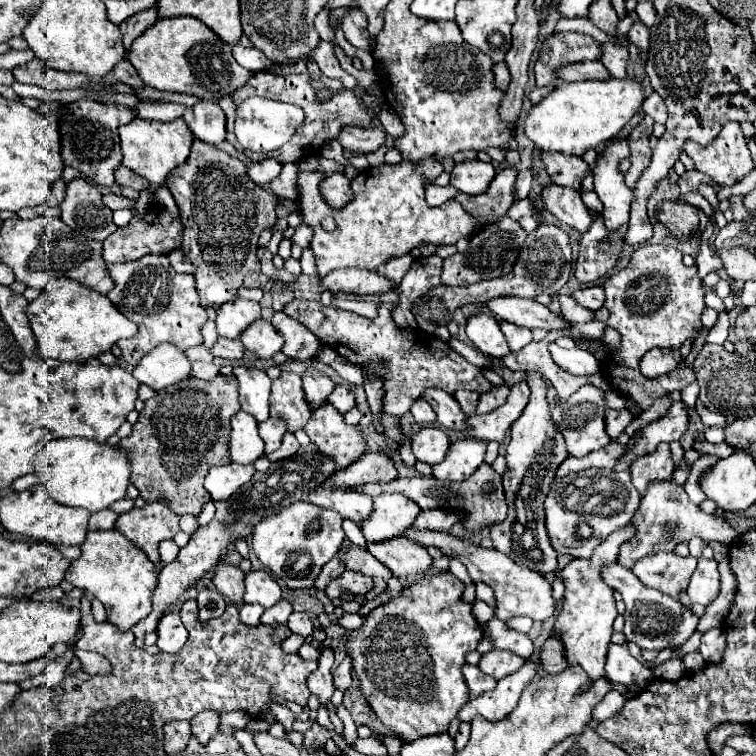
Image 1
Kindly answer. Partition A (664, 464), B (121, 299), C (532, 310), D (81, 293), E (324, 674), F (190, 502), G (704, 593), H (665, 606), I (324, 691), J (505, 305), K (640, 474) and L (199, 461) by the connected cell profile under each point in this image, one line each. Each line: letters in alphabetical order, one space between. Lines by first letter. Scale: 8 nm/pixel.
A K
B
C J
D
E I
F L
G
H

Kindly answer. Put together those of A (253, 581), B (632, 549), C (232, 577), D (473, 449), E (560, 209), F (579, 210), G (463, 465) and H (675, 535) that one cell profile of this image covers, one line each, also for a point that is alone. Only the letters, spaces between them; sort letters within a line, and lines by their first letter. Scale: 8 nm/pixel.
A
B H
C
D G
E F

